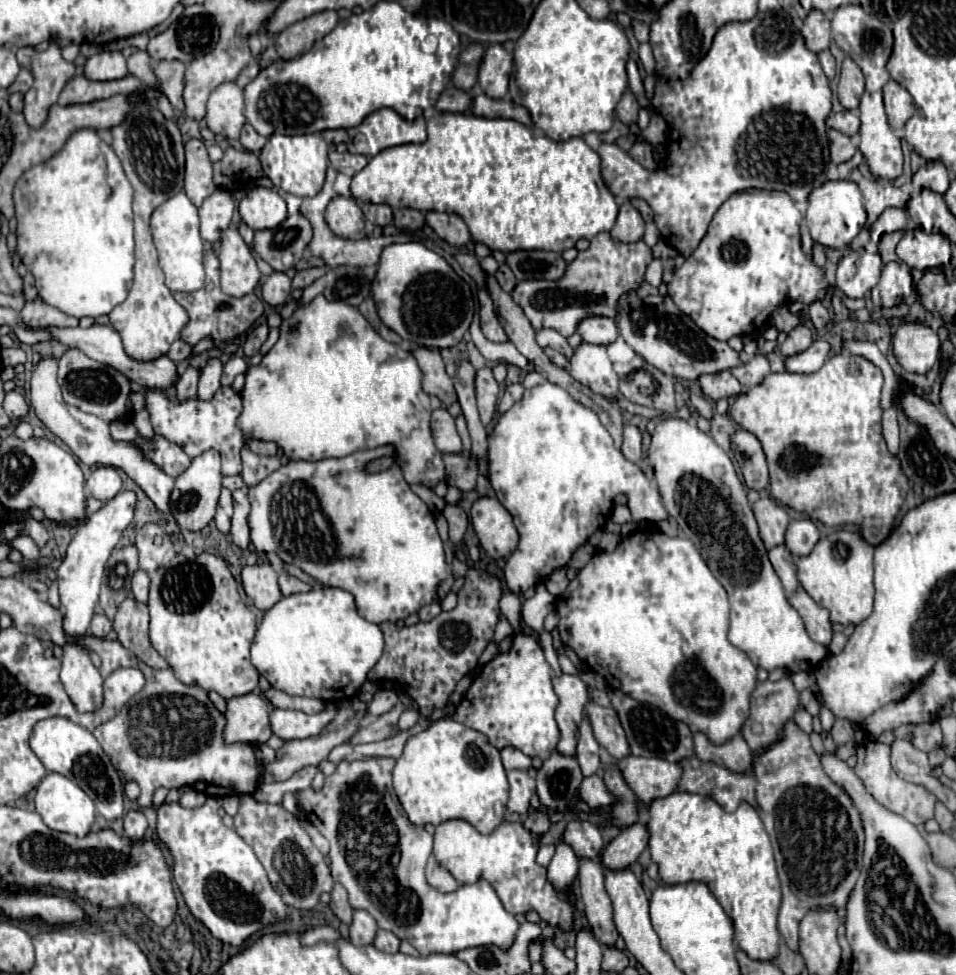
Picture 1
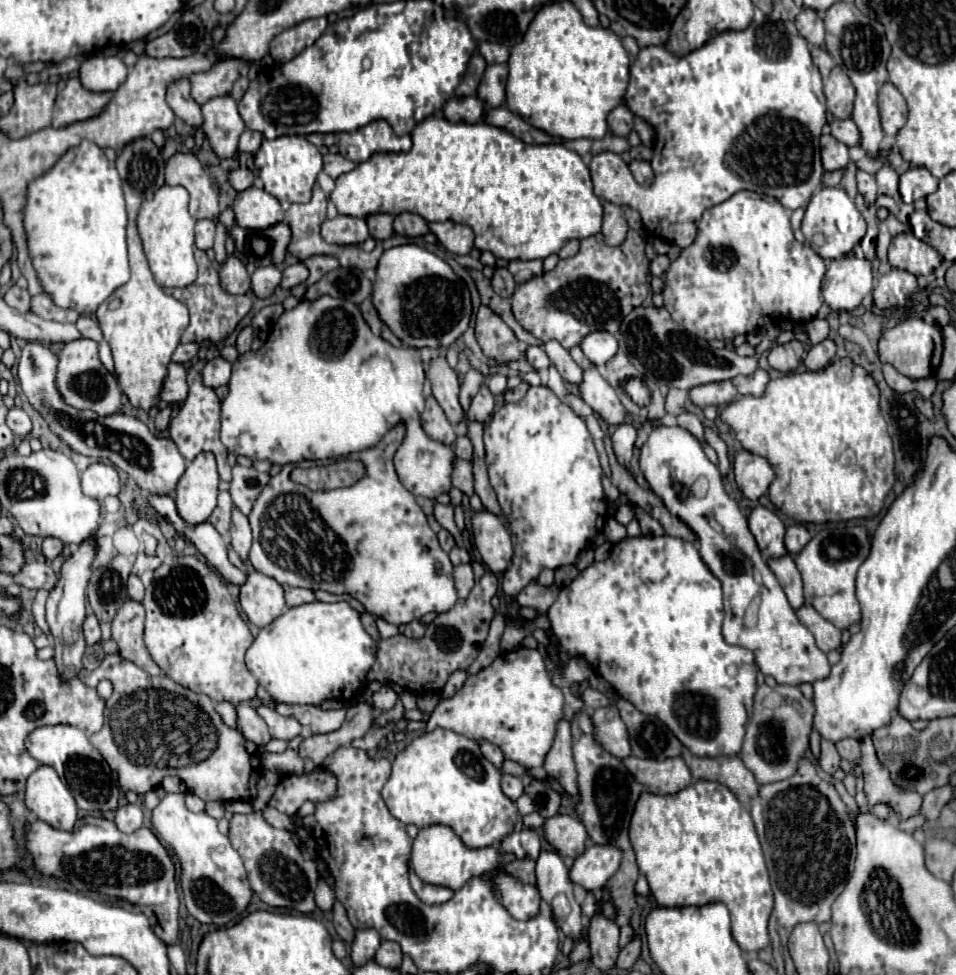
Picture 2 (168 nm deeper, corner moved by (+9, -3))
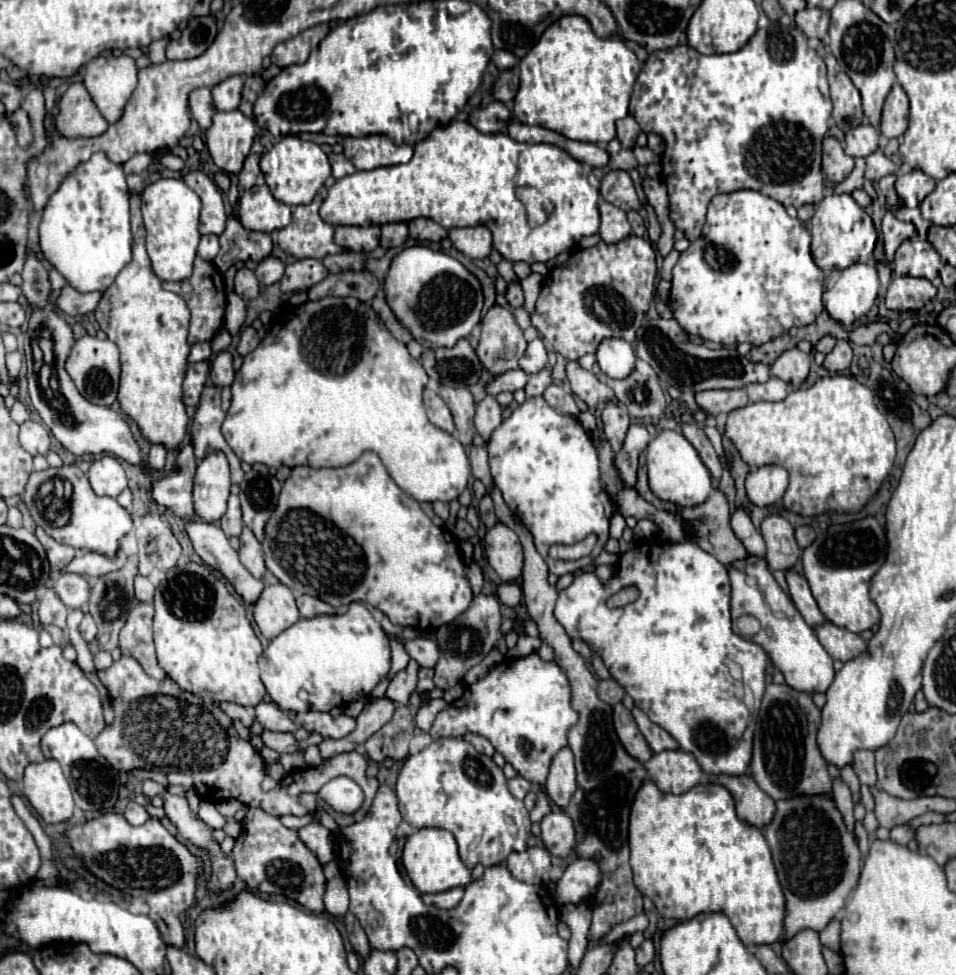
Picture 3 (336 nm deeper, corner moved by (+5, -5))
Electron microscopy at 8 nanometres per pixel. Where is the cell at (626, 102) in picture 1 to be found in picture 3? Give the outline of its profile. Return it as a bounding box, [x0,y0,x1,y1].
[616,115,640,149]

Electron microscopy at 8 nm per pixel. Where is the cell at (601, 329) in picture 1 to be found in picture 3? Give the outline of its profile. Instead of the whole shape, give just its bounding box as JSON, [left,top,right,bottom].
[596,339,634,379]

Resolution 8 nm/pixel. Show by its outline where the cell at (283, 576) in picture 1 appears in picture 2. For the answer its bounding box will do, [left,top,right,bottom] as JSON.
[284,587,316,607]

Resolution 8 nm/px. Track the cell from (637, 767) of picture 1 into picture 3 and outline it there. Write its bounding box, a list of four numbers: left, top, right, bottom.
[644,751,702,795]

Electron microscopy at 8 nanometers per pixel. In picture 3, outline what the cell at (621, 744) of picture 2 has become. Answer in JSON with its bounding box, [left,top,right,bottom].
[614,705,652,763]

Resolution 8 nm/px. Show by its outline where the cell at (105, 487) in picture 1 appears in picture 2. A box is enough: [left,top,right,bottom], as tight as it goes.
[82,463,120,501]

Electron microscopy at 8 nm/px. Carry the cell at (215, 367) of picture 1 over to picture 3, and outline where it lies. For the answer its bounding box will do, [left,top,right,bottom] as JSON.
[210,351,234,387]

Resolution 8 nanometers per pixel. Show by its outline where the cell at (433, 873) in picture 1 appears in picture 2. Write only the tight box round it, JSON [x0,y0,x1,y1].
[410,871,454,905]

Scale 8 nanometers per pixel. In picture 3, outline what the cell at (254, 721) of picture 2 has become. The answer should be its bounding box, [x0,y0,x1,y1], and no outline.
[262,729,298,753]

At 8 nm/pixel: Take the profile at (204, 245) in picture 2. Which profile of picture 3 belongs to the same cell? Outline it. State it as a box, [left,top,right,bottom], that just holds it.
[198,235,220,261]

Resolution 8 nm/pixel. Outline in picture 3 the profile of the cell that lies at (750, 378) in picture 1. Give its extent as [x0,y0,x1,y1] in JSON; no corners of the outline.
[746,375,788,401]

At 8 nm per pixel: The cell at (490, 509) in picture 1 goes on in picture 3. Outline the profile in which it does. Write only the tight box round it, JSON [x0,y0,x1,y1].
[484,523,522,583]

